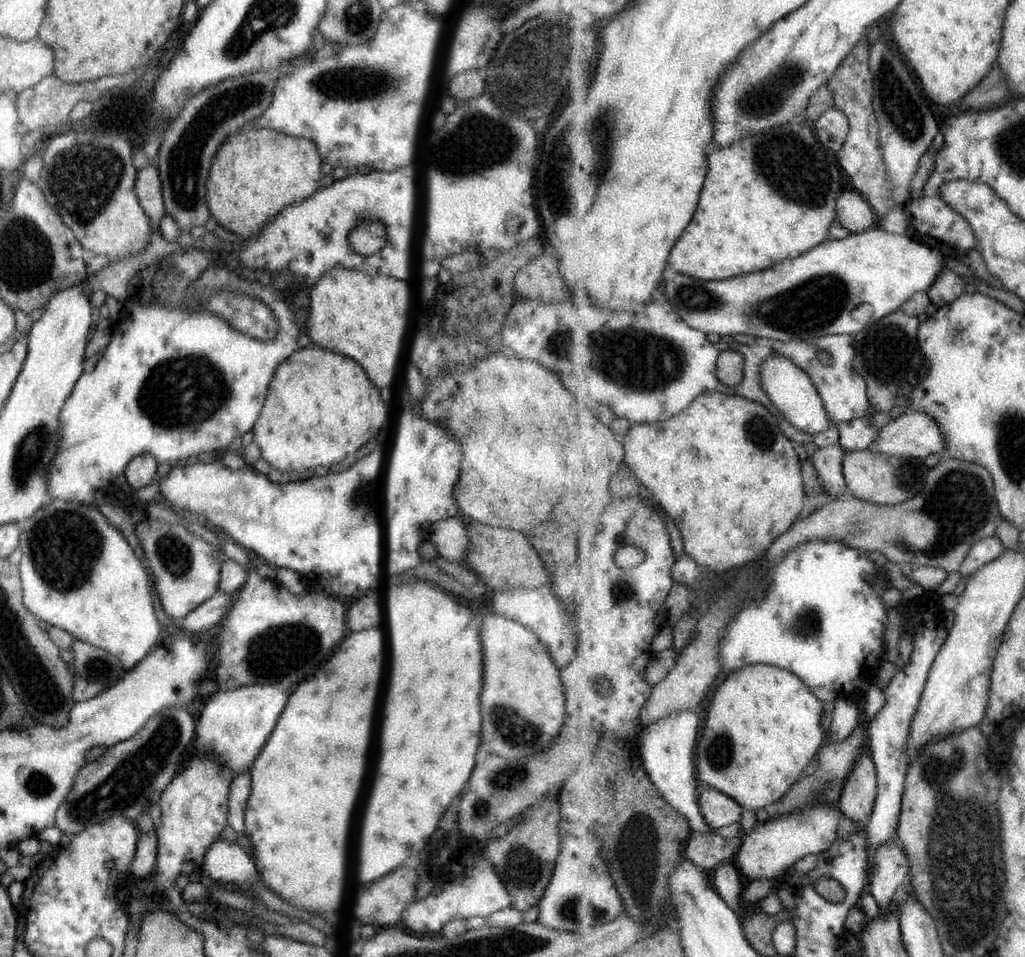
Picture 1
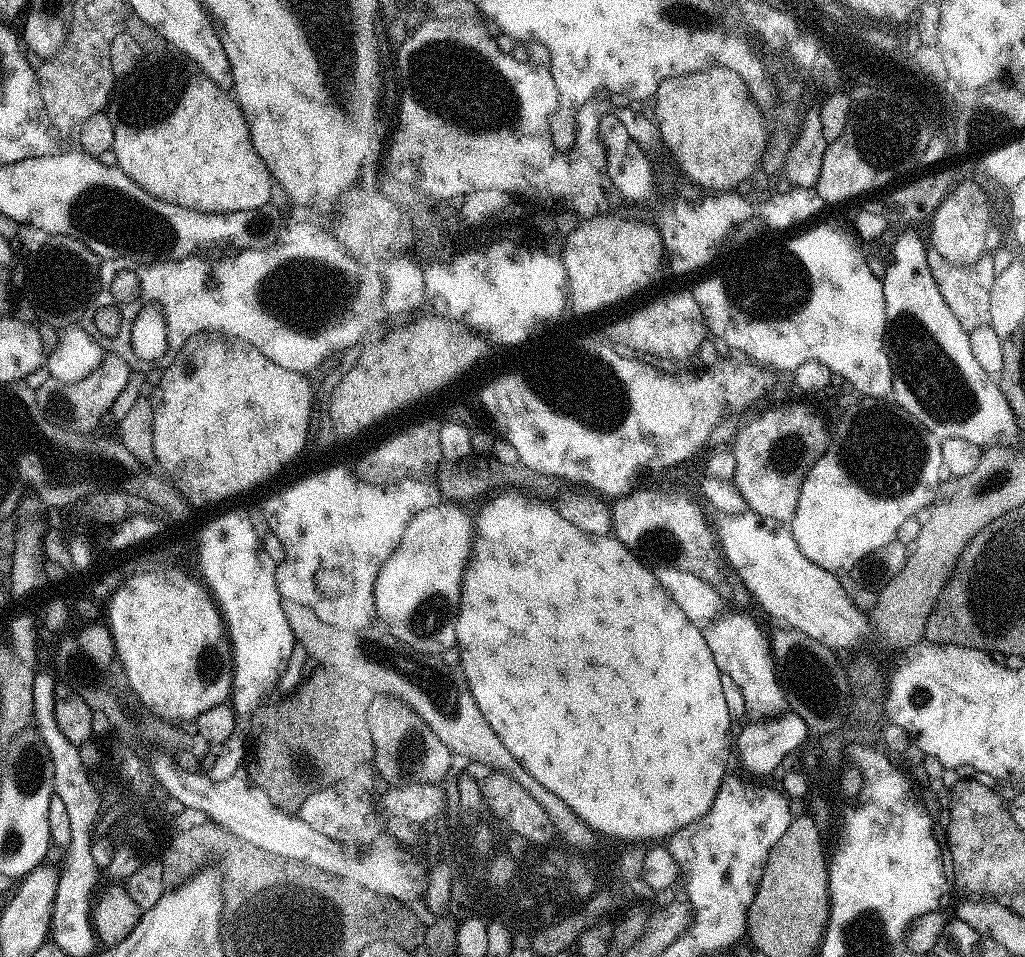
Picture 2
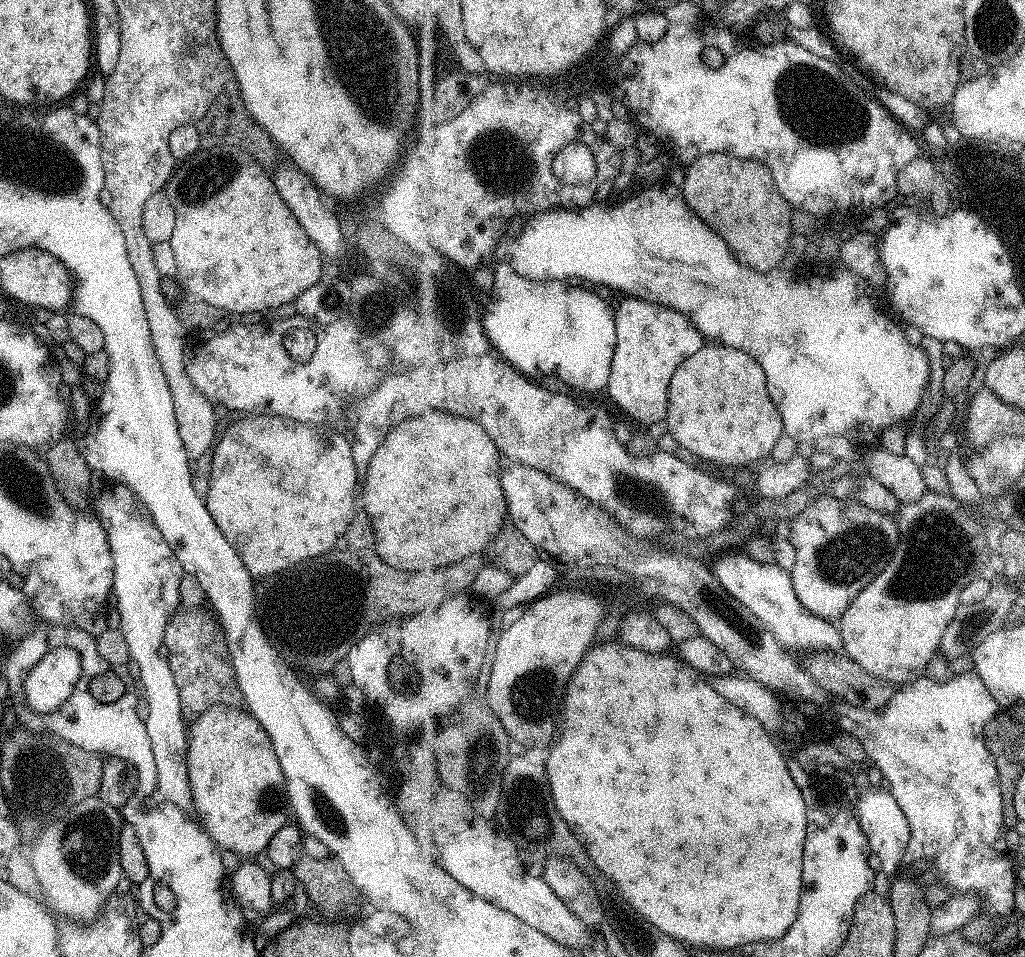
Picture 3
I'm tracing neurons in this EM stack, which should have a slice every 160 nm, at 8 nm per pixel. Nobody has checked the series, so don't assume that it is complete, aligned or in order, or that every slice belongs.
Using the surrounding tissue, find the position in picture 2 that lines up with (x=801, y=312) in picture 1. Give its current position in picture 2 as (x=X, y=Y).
(x=152, y=236)

